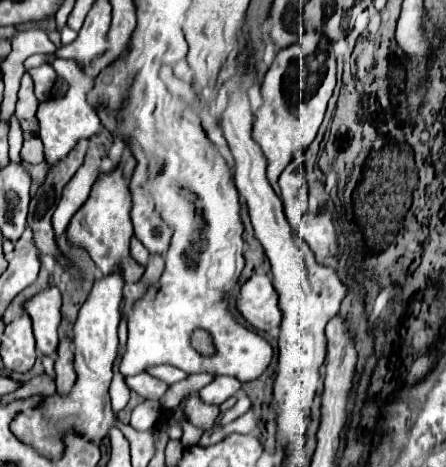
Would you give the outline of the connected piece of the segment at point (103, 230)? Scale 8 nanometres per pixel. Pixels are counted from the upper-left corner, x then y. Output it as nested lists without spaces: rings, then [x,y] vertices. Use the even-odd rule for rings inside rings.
[[[116,166],[114,170],[102,174],[94,182],[92,192],[84,202],[84,206],[72,218],[66,234],[68,234],[68,242],[74,248],[82,248],[88,252],[88,256],[102,270],[102,274],[110,274],[112,270],[124,270],[126,280],[136,282],[144,274],[144,268],[136,264],[130,256],[130,238],[134,236],[134,226],[130,220],[132,192],[128,186],[130,180],[124,178],[122,166]]]

